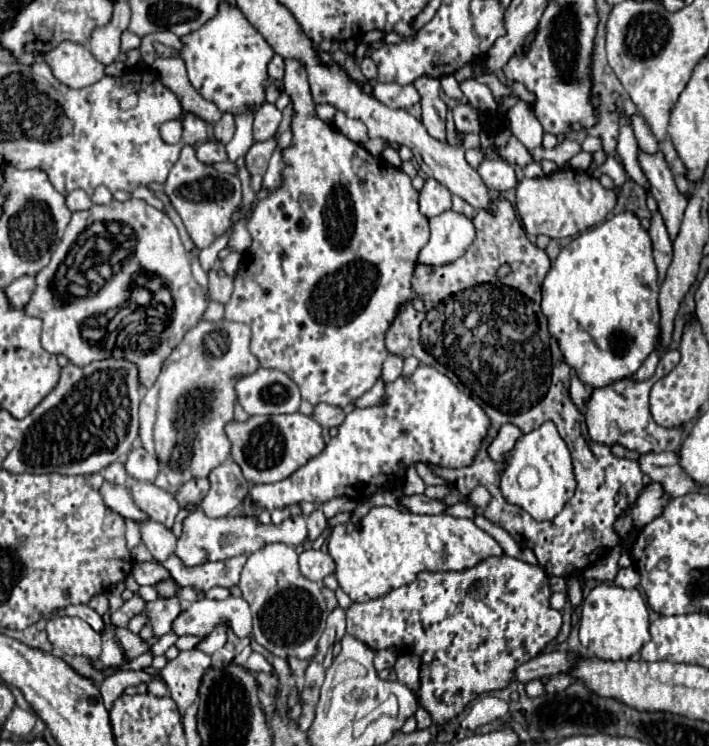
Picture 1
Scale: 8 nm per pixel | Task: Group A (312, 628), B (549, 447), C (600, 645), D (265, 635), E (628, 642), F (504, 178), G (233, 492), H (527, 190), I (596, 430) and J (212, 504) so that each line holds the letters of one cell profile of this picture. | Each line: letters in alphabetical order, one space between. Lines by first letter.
A D
B
C E
F
G J
H
I

